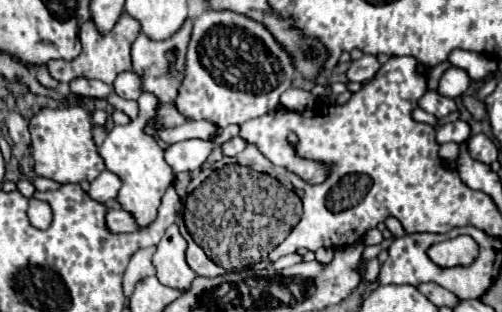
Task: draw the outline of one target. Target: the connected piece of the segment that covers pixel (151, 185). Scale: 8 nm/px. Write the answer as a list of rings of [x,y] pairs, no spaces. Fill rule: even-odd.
[[[143,93],[139,97],[139,117],[133,119],[129,125],[113,127],[107,133],[103,145],[99,147],[99,153],[101,153],[107,169],[117,173],[123,179],[123,187],[117,197],[119,203],[123,205],[123,209],[127,209],[135,215],[135,219],[139,221],[141,227],[149,225],[157,217],[161,197],[175,179],[173,169],[163,159],[163,149],[157,145],[155,137],[145,133],[145,123],[147,123],[147,119],[155,117],[157,103],[159,103],[157,97],[153,97],[151,93]]]

